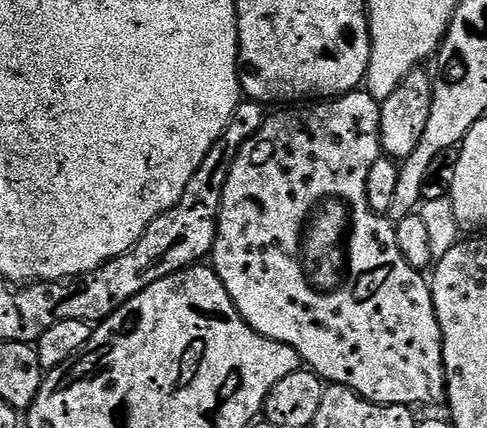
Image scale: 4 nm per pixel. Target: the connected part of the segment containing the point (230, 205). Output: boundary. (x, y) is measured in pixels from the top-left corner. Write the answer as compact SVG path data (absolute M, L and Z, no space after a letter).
M357 90L348 92L345 96L337 96L329 99L327 102L316 102L311 106L292 106L287 110L276 110L272 117L253 134L244 140L242 150L238 154L238 158L234 162L234 166L230 170L230 178L226 182L226 190L222 194L222 206L220 207L220 217L216 223L216 241L210 253L211 267L216 269L216 277L226 286L226 290L230 294L230 298L234 302L234 306L242 314L242 318L249 324L258 334L262 334L266 338L270 338L274 342L282 342L286 346L290 346L296 351L301 361L311 371L315 372L321 380L328 384L341 384L342 387L356 392L362 398L366 398L375 404L406 404L409 406L417 406L416 404L436 404L445 399L446 389L448 387L448 379L444 373L444 335L438 324L436 311L434 310L434 298L432 297L431 283L426 279L425 273L421 269L410 266L410 262L406 262L406 258L402 254L402 250L398 250L398 238L393 221L388 216L379 216L372 209L370 202L366 198L366 178L370 178L370 170L374 166L374 162L381 159L382 151L380 145L380 110L381 101L375 100L367 90Z

